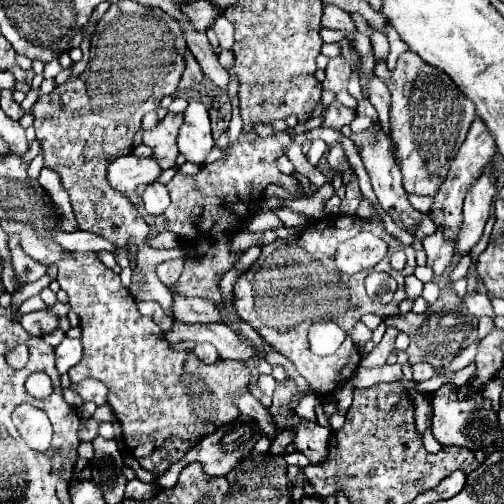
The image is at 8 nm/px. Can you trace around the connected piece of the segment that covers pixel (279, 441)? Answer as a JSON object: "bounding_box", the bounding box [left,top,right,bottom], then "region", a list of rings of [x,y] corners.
{"bounding_box":[270,431,294,455],"region":[[[282,431],[276,439],[272,439],[270,451],[274,451],[274,455],[284,455],[284,451],[286,451],[286,447],[292,443],[292,439],[294,439],[294,433]]]}

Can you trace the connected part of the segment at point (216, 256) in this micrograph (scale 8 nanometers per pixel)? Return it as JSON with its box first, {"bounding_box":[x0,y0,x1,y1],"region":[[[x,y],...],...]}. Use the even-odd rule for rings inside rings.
{"bounding_box":[156,133,304,305],"region":[[[250,133],[250,135],[240,137],[240,139],[230,147],[226,159],[220,159],[220,161],[216,161],[216,163],[210,163],[210,165],[204,165],[196,177],[188,177],[188,175],[176,171],[176,175],[170,179],[168,191],[170,191],[172,203],[170,203],[170,207],[168,207],[162,215],[156,217],[156,228],[158,231],[172,231],[172,233],[176,233],[178,239],[186,241],[186,245],[190,245],[190,247],[194,249],[192,259],[186,261],[184,273],[182,273],[182,277],[178,279],[178,283],[174,285],[174,289],[176,289],[178,293],[190,295],[190,297],[210,299],[210,301],[222,305],[222,295],[220,295],[220,291],[218,291],[218,281],[220,281],[220,277],[222,277],[228,269],[234,267],[236,259],[240,257],[240,253],[234,255],[234,253],[230,251],[230,247],[228,247],[230,235],[236,233],[236,231],[240,231],[240,229],[244,229],[244,225],[256,215],[260,203],[264,201],[264,187],[269,184],[281,185],[282,189],[290,190],[291,195],[298,195],[298,191],[304,195],[304,191],[302,191],[304,187],[300,185],[300,181],[298,181],[298,179],[296,179],[296,183],[290,181],[290,179],[294,179],[294,177],[284,175],[284,173],[278,171],[278,167],[276,167],[276,159],[284,155],[284,147],[292,145],[292,141],[294,141],[294,139],[292,139],[290,135],[286,135],[286,133],[276,133],[274,137],[260,137],[260,135],[256,135],[256,133]]]}

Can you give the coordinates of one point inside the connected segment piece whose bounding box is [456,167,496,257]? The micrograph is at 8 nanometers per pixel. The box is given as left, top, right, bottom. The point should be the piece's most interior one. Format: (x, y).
(481, 194)

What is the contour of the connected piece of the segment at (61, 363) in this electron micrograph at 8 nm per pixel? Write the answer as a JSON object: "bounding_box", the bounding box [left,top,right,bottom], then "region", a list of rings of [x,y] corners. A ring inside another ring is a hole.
{"bounding_box":[56,339,82,373],"region":[[[68,339],[56,347],[56,369],[58,373],[68,373],[70,367],[74,367],[82,359],[82,343],[80,339]]]}

